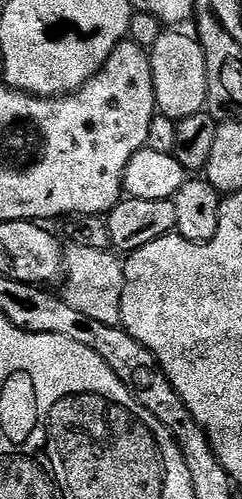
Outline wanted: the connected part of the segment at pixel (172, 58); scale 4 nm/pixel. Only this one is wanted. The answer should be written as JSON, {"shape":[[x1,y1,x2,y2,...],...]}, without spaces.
{"shape":[[170,29,167,33,159,34,154,41,154,46,149,48,150,68,152,69,152,81,154,82,154,101,157,110,167,115,172,120,187,119,206,106,206,90,208,89,208,73,206,72,206,54,202,52,202,44,193,34,181,35,181,30]]}

